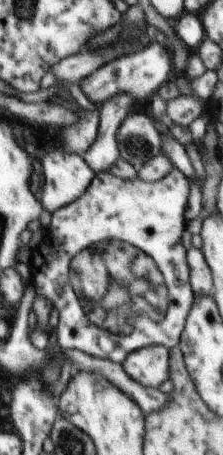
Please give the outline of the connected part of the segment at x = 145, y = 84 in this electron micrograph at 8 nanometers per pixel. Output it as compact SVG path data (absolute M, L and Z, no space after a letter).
M152 40L136 54L124 56L124 58L118 58L114 62L100 66L98 70L80 82L80 87L82 92L98 106L109 97L124 94L124 92L134 94L135 102L148 102L150 97L160 89L160 86L167 82L170 70L172 70L172 63L169 47Z

